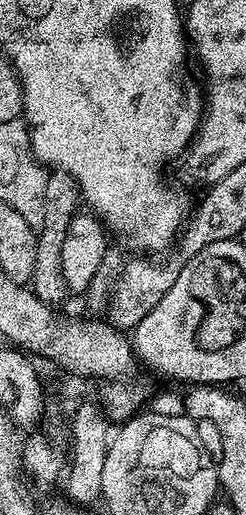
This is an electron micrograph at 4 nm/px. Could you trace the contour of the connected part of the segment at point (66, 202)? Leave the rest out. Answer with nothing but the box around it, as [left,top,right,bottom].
[29,171,81,307]

